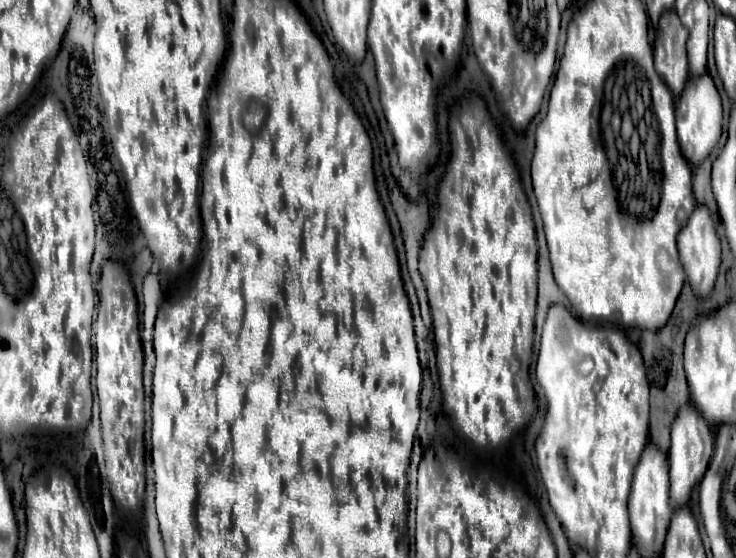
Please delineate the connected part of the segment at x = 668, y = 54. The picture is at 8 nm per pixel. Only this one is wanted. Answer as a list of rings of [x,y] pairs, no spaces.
[[[674,11],[664,13],[658,27],[658,47],[654,55],[654,65],[662,81],[672,91],[674,99],[680,99],[684,85],[688,81],[688,59],[686,59],[686,37],[678,15]]]

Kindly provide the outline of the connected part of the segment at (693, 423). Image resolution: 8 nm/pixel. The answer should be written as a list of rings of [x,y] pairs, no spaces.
[[[694,405],[682,407],[674,425],[672,425],[672,447],[668,453],[668,463],[670,463],[670,503],[674,509],[680,509],[688,503],[692,489],[700,483],[704,477],[710,457],[714,451],[714,435],[704,421],[704,417],[696,411]]]

